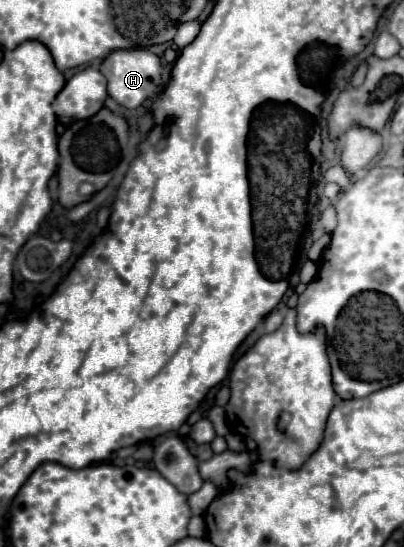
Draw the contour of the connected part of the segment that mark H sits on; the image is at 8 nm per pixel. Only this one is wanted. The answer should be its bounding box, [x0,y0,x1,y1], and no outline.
[100,48,162,109]

